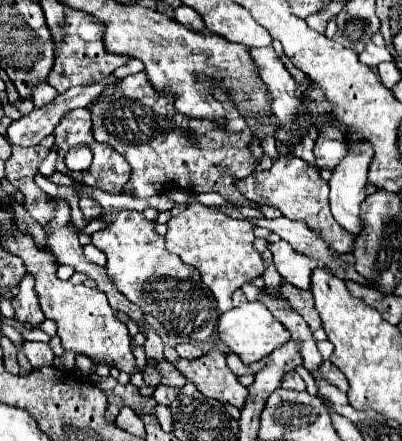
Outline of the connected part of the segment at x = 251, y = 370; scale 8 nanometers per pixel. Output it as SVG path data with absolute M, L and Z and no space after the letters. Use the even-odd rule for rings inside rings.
M235 353L227 355L227 365L229 365L229 369L231 369L237 377L241 377L241 375L255 375L255 373L259 373L259 371L267 365L267 361L269 361L269 357L265 357L265 359L257 361L257 363L251 363L251 365L243 365L243 361L241 361L239 357L235 357Z

